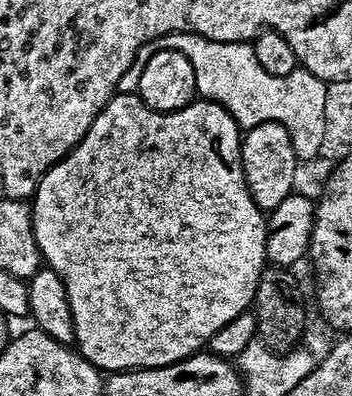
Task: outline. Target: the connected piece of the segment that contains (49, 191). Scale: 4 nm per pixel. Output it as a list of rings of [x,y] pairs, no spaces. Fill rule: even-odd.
[[[117,93],[102,108],[98,120],[90,124],[90,132],[66,157],[49,170],[45,170],[36,193],[31,199],[32,227],[41,259],[47,269],[53,270],[64,282],[68,303],[74,316],[75,345],[78,353],[101,372],[122,370],[149,370],[169,366],[184,358],[201,353],[209,340],[234,316],[245,313],[253,305],[258,280],[263,272],[268,253],[266,236],[268,224],[265,211],[254,204],[252,194],[244,179],[240,163],[241,127],[216,102],[194,100],[180,110],[152,110],[136,94]]]

